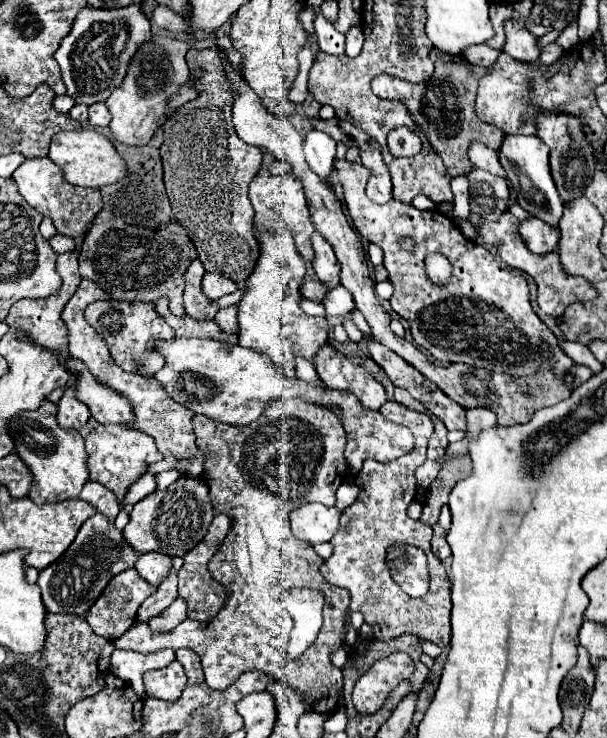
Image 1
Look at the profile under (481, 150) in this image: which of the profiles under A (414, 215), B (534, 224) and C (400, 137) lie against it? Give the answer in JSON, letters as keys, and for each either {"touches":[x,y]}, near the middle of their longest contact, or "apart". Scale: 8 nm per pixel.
{"A":"apart","B":"apart","C":"apart"}

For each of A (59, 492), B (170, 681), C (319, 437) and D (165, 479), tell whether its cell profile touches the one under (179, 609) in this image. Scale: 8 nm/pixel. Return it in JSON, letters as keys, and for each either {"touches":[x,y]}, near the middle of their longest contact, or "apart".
{"A":"apart","B":"apart","C":{"touches":[164,633]},"D":"apart"}

